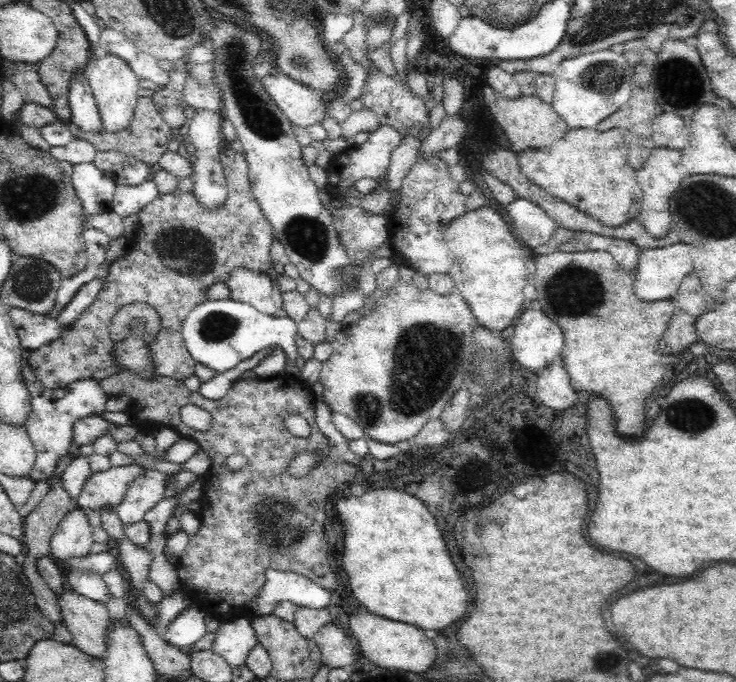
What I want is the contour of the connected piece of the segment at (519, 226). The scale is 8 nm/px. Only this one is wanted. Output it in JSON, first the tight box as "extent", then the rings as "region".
{"extent":[507,199,557,250],"region":[[[516,199],[507,207],[513,234],[529,250],[548,244],[557,225],[544,209],[528,199]]]}

